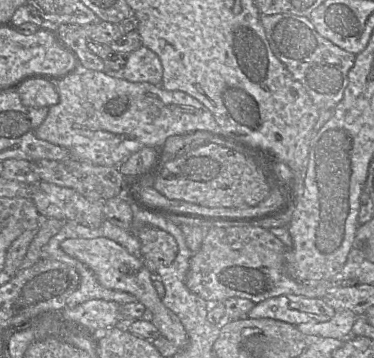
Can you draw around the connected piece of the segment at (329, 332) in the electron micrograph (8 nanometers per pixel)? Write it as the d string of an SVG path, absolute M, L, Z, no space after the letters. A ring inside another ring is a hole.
M350 310L335 311L327 322L309 322L297 325L297 329L306 335L346 340L352 336L351 331L357 316Z

